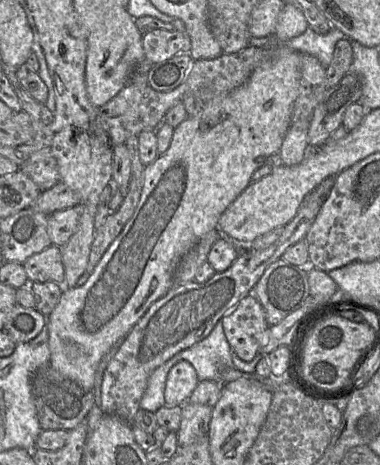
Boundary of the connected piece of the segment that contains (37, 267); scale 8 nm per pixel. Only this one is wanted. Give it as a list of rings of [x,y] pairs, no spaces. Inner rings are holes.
[[[49,246],[30,256],[23,266],[30,282],[55,282],[64,288],[65,271],[60,247]]]

